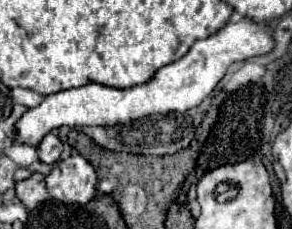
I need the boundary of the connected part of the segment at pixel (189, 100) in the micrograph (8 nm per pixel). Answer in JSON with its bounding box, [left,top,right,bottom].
[17,17,275,147]

